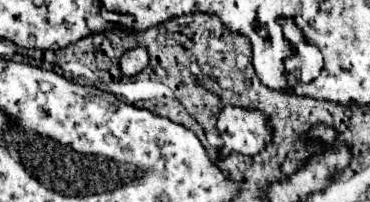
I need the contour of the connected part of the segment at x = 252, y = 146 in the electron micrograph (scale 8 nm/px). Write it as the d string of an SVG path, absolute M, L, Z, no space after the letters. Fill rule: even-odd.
M225 107L219 115L217 129L223 141L219 159L225 159L229 153L255 155L269 143L267 119L255 109Z

